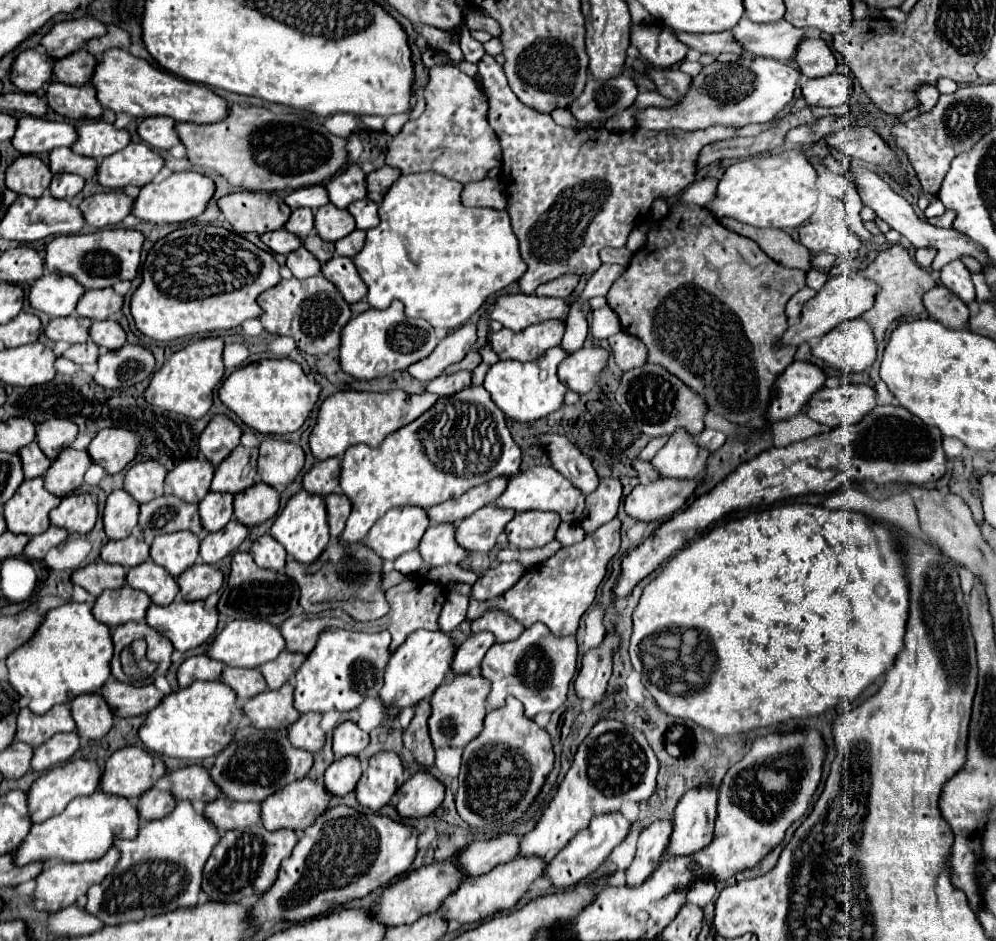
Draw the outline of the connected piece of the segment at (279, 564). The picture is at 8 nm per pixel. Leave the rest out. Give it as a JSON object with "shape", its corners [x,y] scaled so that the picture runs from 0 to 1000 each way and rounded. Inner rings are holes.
{"shape":[[[272,569],[260,571],[252,581],[252,590],[260,603],[274,605],[274,607],[282,607],[288,596],[286,583],[278,575],[274,575]]]}

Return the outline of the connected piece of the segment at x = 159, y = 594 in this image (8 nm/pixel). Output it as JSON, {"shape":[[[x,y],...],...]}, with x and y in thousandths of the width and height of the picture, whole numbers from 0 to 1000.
{"shape":[[[146,596],[138,603],[132,603],[126,613],[128,622],[150,632],[156,643],[170,643],[176,639],[180,624],[174,613],[164,603],[158,603],[154,596]]]}

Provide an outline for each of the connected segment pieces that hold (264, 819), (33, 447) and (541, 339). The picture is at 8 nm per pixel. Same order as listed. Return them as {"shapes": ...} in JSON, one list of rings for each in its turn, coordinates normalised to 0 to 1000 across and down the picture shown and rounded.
{"shapes":[[[[300,828],[298,832],[290,832],[290,836],[284,836],[278,841],[278,845],[272,845],[262,853],[262,877],[268,883],[280,883],[280,881],[292,881],[298,887],[306,879],[310,879],[322,864],[326,864],[328,855],[332,851],[332,845],[326,841],[324,832],[316,832],[312,828]]],[[[33,469],[27,475],[21,475],[17,479],[21,492],[23,492],[23,505],[25,509],[35,509],[35,507],[43,507],[51,494],[49,488],[45,488],[43,479],[39,477],[39,473]]],[[[547,341],[541,345],[533,345],[521,354],[513,350],[503,350],[493,354],[493,371],[501,377],[501,382],[515,382],[515,384],[537,384],[549,371],[559,369],[563,365],[567,345],[563,341]]]]}

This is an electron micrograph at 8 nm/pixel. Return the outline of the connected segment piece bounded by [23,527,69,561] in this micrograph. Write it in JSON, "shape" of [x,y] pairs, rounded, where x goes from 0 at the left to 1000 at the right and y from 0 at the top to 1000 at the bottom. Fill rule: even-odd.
{"shape":[[[49,560],[45,566],[37,569],[37,571],[31,571],[23,590],[29,594],[29,596],[41,596],[45,592],[45,588],[53,581],[57,581],[59,577],[63,577],[63,573],[67,571],[69,566],[65,562],[59,562],[59,560]]]}

